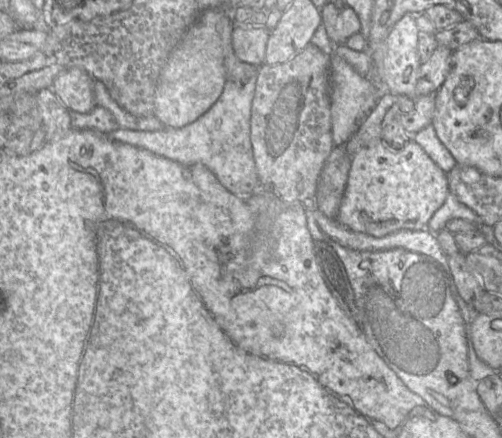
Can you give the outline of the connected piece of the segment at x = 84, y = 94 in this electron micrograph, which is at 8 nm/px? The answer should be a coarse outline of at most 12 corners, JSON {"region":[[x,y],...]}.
{"region":[[71,67],[51,89],[71,111],[97,105],[93,79]]}

